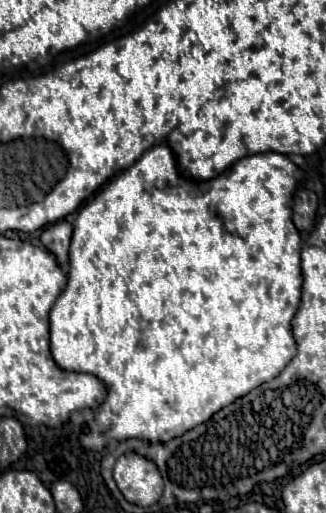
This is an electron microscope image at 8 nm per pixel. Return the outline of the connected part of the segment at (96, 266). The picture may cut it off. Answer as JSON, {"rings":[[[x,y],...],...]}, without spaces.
{"rings":[[[166,143],[154,147],[154,149],[148,149],[132,167],[124,169],[120,175],[116,175],[114,179],[110,179],[110,183],[98,191],[94,195],[92,201],[88,201],[80,211],[78,211],[78,217],[74,221],[74,235],[72,235],[72,243],[70,243],[70,253],[68,253],[68,259],[70,259],[70,271],[68,271],[68,285],[66,289],[62,291],[62,295],[56,299],[52,311],[50,311],[50,351],[52,351],[52,357],[56,361],[56,365],[62,369],[62,371],[74,371],[74,373],[90,373],[94,377],[98,377],[104,387],[106,387],[106,399],[96,407],[92,409],[94,413],[94,419],[82,427],[80,435],[78,435],[78,445],[82,449],[88,449],[88,451],[102,451],[110,441],[124,441],[124,439],[130,439],[130,437],[140,437],[144,441],[150,441],[150,443],[168,443],[168,439],[174,439],[176,435],[184,435],[184,431],[190,431],[192,427],[208,421],[216,411],[220,411],[222,407],[234,403],[236,399],[244,397],[246,393],[250,393],[252,389],[256,389],[260,383],[266,383],[266,381],[272,381],[284,367],[286,363],[296,355],[296,343],[294,343],[294,337],[292,337],[292,331],[290,331],[290,319],[292,315],[296,313],[298,309],[298,303],[300,303],[300,289],[302,289],[302,273],[300,273],[300,235],[292,223],[292,195],[294,195],[294,189],[296,189],[296,183],[298,179],[302,177],[300,169],[286,157],[286,155],[280,155],[280,153],[258,153],[258,155],[248,155],[248,157],[242,157],[240,161],[236,161],[232,165],[234,169],[226,169],[222,175],[218,175],[216,179],[210,179],[210,181],[202,181],[202,183],[194,183],[194,181],[188,181],[184,177],[178,175],[176,171],[176,159],[170,151],[170,147]]]}

